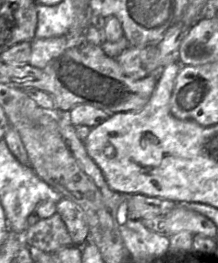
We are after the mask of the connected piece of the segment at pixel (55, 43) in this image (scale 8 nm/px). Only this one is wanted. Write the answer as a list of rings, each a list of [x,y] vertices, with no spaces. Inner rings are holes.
[[[67,33],[53,38],[34,38],[31,41],[31,55],[28,64],[33,67],[43,68],[50,61],[59,57],[65,50],[78,46],[83,42],[85,42],[85,34]]]

